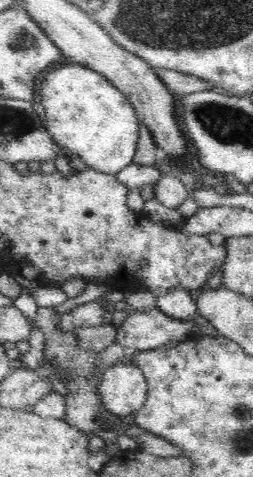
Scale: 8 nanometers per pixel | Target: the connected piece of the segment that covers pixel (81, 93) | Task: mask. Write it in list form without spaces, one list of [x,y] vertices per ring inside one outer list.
[[[83,65],[62,66],[47,73],[40,86],[45,125],[52,138],[67,155],[78,156],[88,168],[116,175],[133,163],[141,124],[129,99],[102,74]]]

